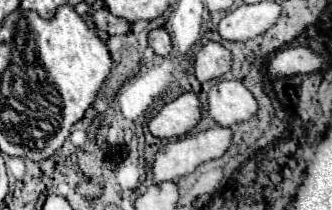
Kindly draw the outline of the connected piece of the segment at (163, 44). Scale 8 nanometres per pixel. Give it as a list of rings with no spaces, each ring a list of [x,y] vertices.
[[[154,29],[148,33],[148,45],[154,49],[156,55],[168,55],[172,51],[172,45],[170,45],[170,35],[166,33],[166,29]]]

